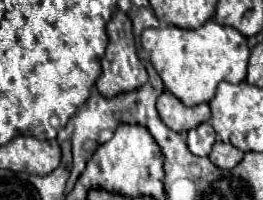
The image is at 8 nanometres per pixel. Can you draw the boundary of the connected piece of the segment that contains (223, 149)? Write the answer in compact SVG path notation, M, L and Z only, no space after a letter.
M216 140L214 148L210 152L210 160L218 168L234 168L242 160L242 156L244 156L242 150L234 148L232 144L224 144L222 140Z

